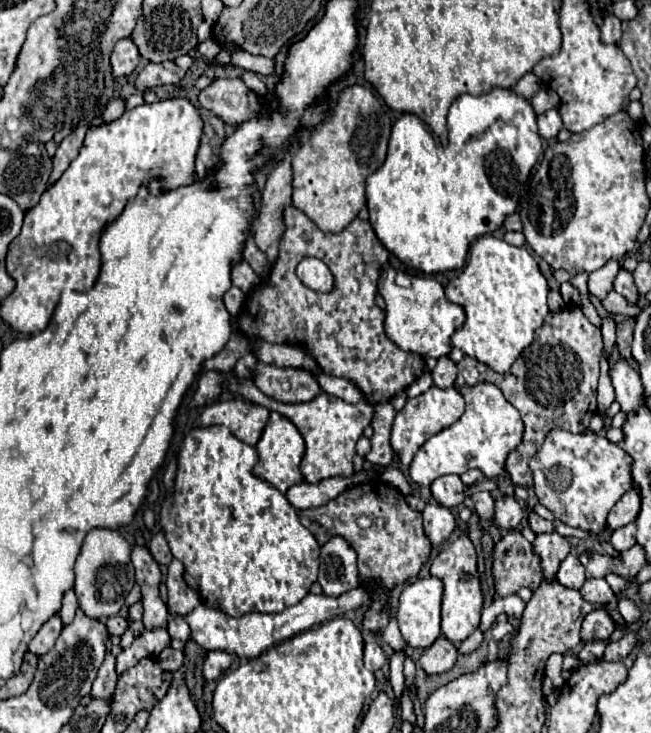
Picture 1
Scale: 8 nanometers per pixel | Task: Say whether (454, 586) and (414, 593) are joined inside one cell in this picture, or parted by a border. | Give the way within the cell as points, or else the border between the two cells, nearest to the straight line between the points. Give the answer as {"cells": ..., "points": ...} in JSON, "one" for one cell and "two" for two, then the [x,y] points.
{"cells":"two","points":[[430,575],[436,576],[437,578],[439,578],[439,580],[442,580],[444,584],[440,623],[442,635]]}

